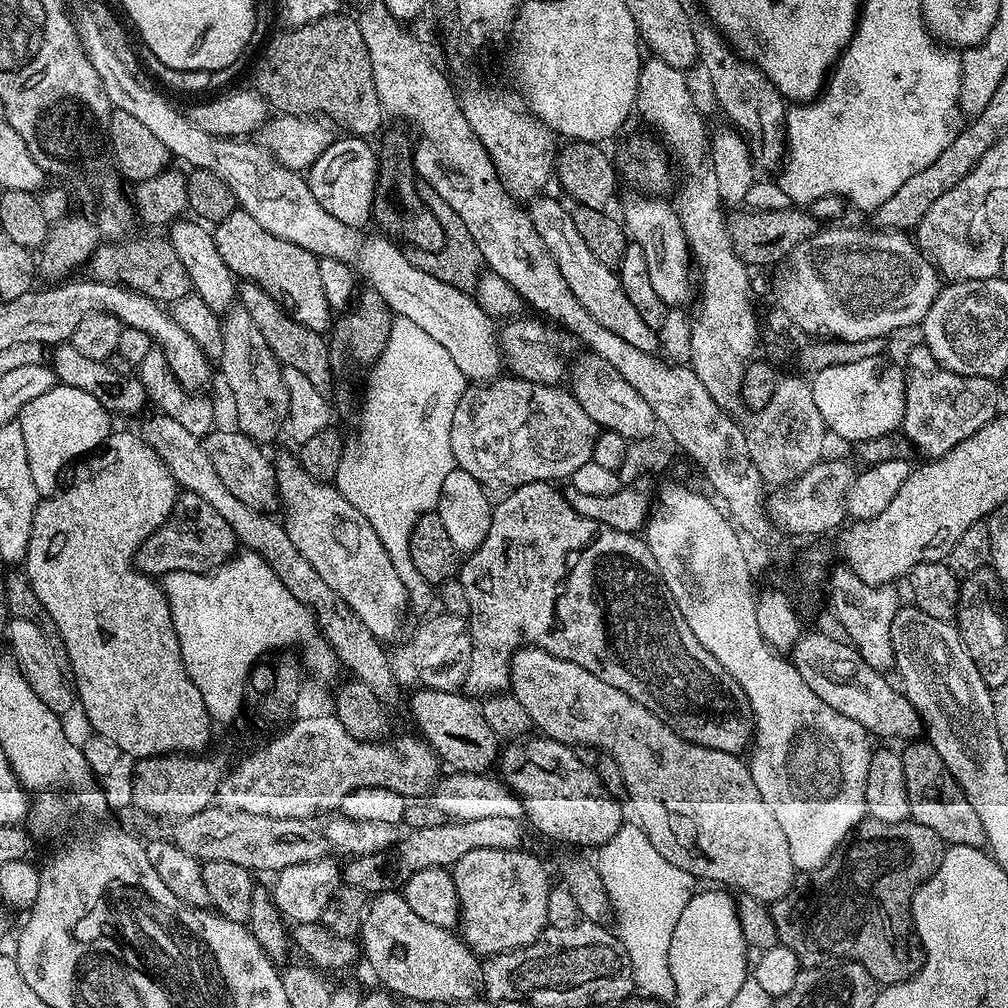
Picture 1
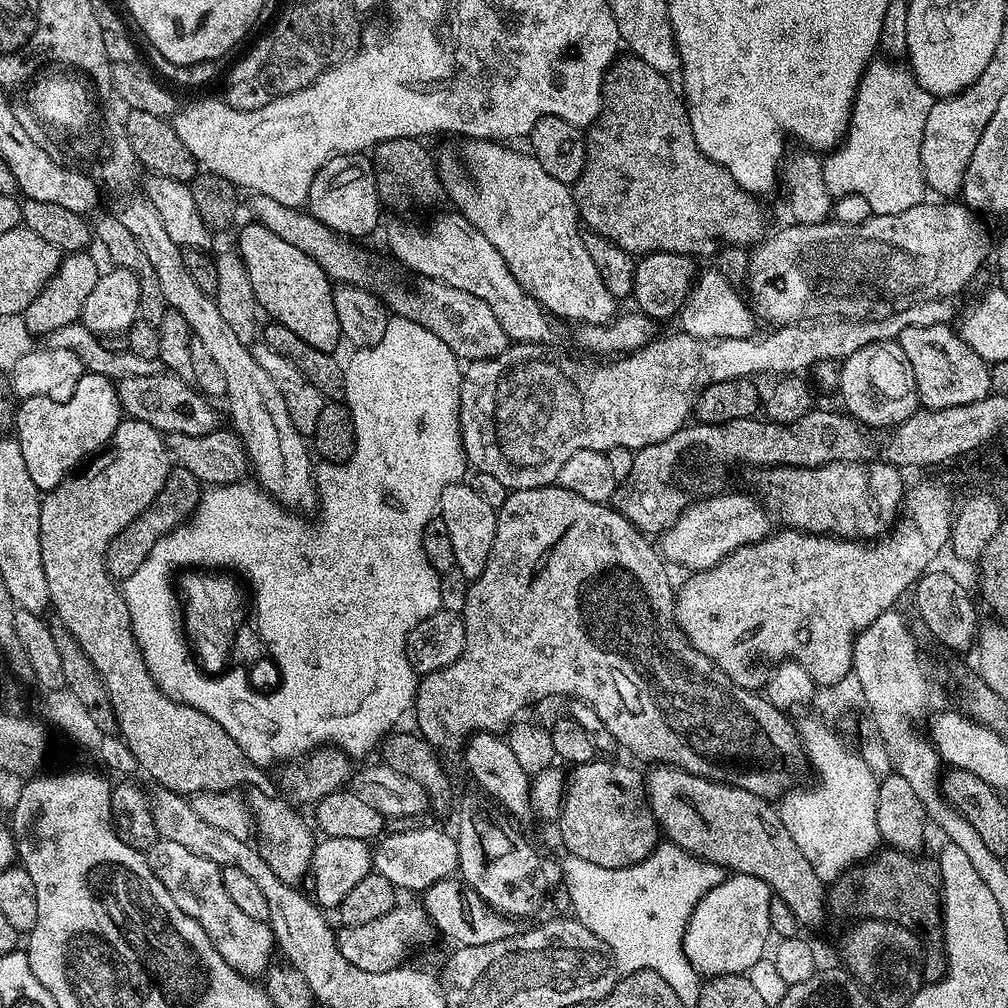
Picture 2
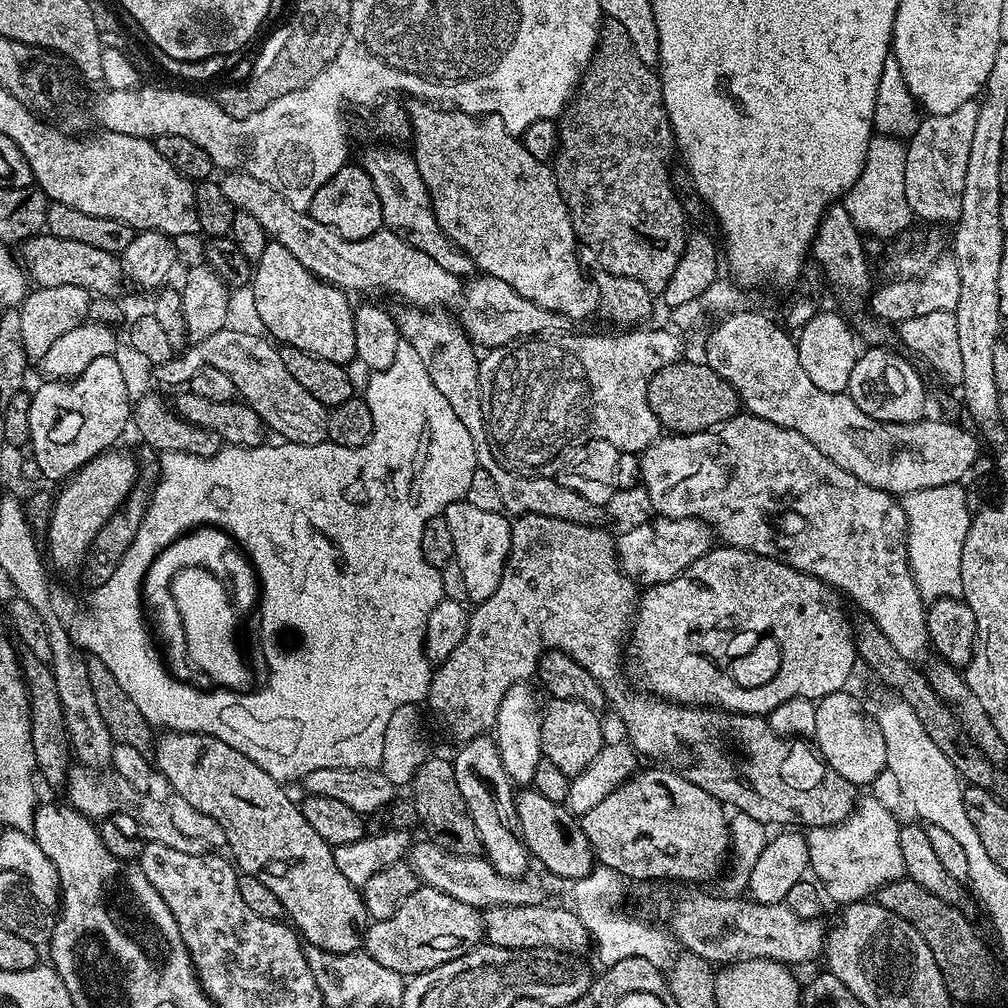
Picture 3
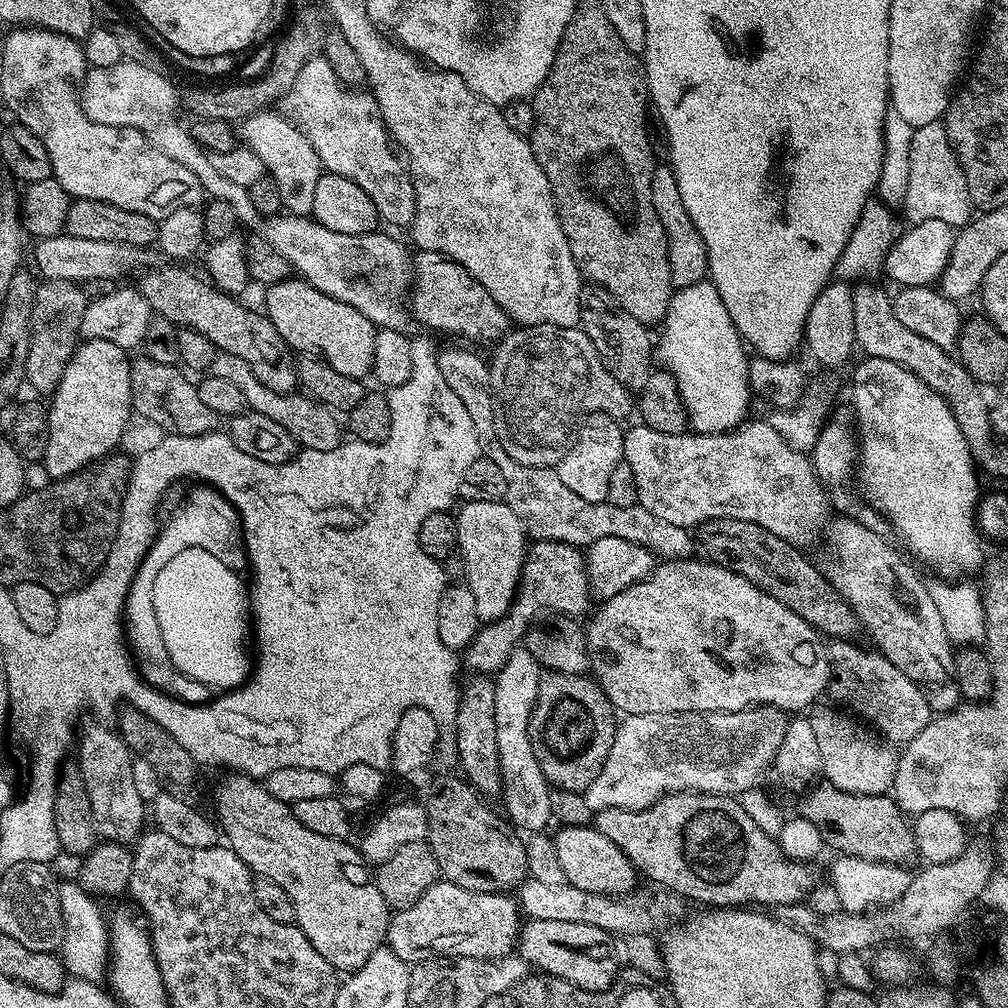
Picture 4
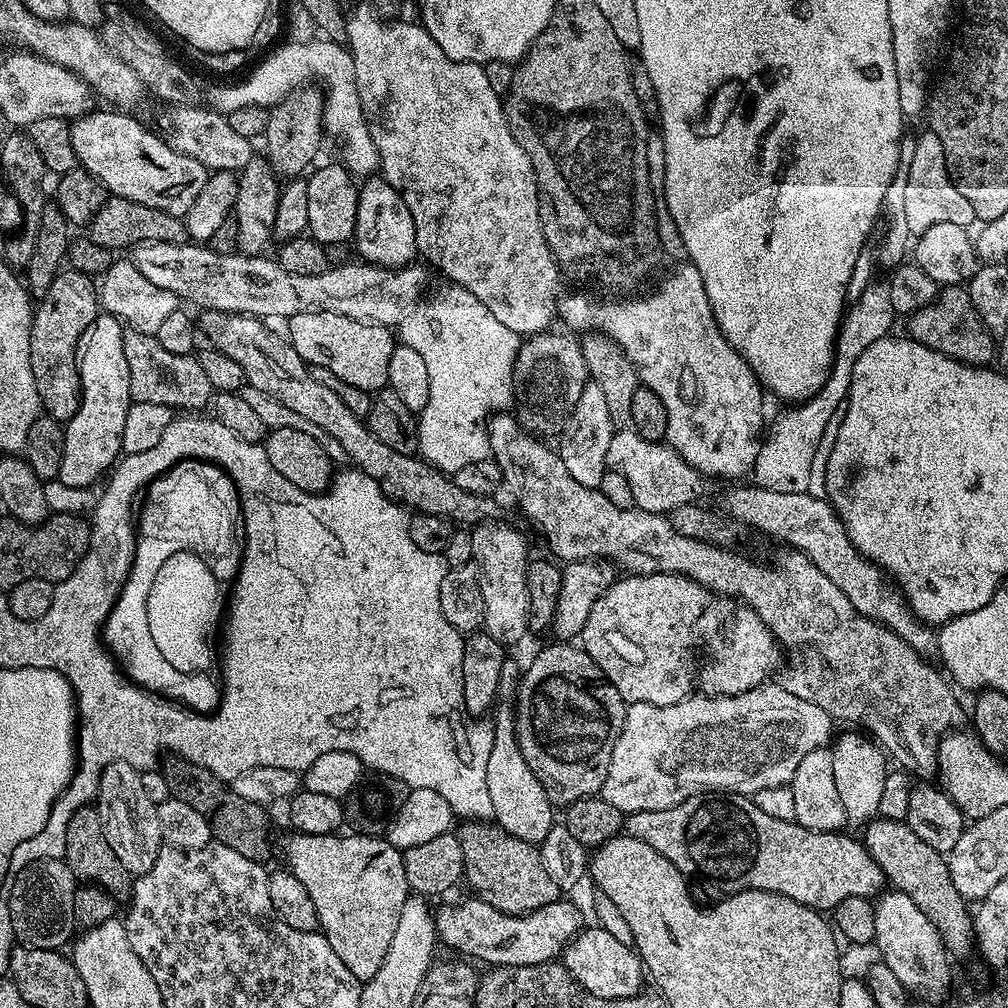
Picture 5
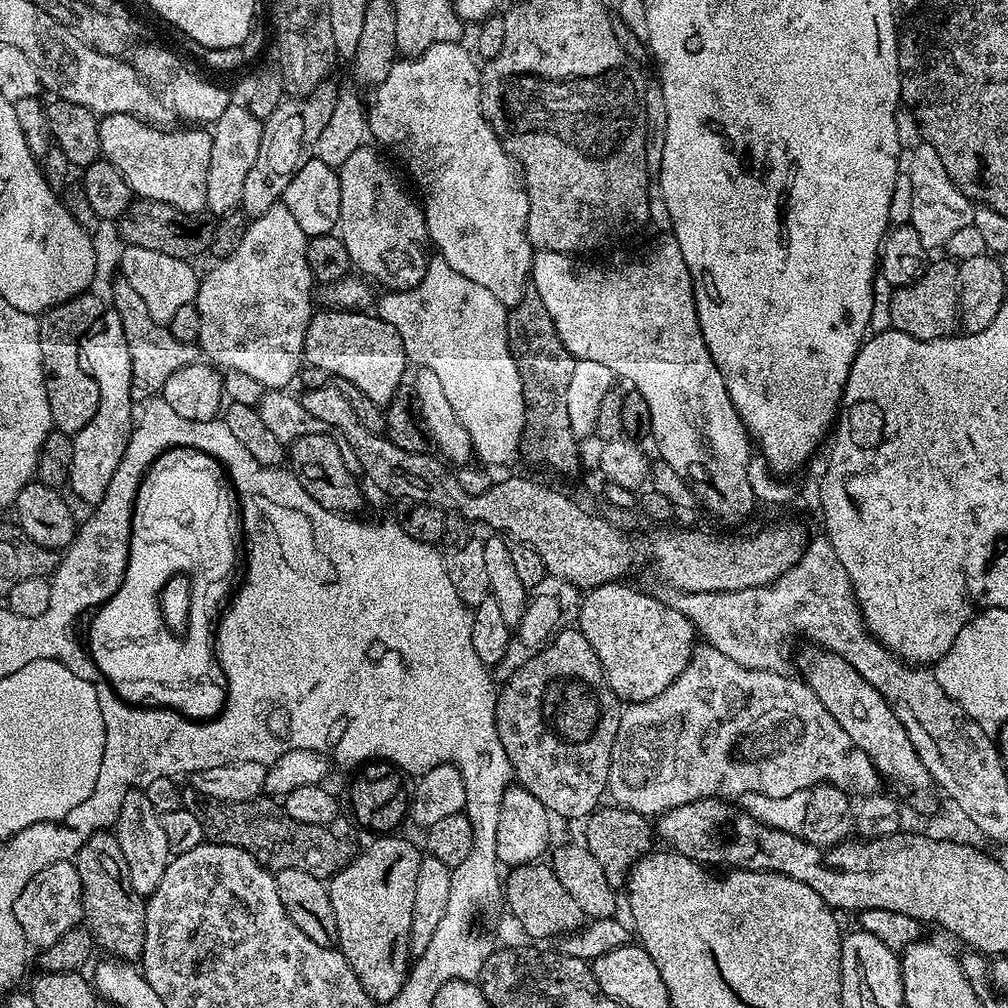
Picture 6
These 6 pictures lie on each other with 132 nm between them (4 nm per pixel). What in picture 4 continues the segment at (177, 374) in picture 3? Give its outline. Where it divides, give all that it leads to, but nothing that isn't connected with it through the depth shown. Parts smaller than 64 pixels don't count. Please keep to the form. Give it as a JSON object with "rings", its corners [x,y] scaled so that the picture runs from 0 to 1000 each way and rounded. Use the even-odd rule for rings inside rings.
{"rings":[[[215,348],[214,354],[210,356],[205,368],[209,372],[233,382],[249,408],[264,411],[264,415],[268,415],[268,419],[276,419],[276,423],[284,423],[286,430],[294,436],[295,441],[301,442],[305,446],[331,446],[339,438],[339,433],[337,433],[339,421],[338,418],[337,421],[333,418],[336,417],[334,410],[330,409],[328,405],[324,405],[322,401],[316,401],[314,397],[305,391],[294,393],[295,391],[268,387],[268,383],[256,379],[256,375],[250,370],[248,363],[244,359],[240,359],[240,355],[232,355],[232,351]]]}

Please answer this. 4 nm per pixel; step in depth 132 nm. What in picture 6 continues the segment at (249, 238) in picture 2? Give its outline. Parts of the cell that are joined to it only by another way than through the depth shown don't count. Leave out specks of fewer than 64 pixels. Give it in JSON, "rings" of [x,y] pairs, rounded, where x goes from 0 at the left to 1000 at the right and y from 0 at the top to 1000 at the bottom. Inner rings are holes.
{"rings":[[[361,308],[324,309],[314,309],[304,327],[303,358],[309,364],[327,367],[333,377],[355,383],[355,387],[359,387],[359,391],[363,391],[363,395],[369,396],[372,401],[385,403],[402,380],[401,368],[407,364],[395,327],[387,323],[387,319]]]}

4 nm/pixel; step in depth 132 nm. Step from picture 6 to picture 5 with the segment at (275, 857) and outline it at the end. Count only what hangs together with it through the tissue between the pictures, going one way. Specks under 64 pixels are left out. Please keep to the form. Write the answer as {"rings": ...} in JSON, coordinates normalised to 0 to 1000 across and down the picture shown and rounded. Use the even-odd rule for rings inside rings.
{"rings":[[[168,749],[162,755],[161,765],[165,780],[169,780],[170,793],[185,796],[190,803],[196,804],[196,808],[204,812],[213,836],[228,839],[228,843],[236,843],[236,847],[249,853],[265,854],[266,810],[262,807],[265,806],[263,799],[236,792],[236,788],[232,788],[223,775],[208,768],[204,760],[196,760],[196,756],[188,756],[180,750]]]}

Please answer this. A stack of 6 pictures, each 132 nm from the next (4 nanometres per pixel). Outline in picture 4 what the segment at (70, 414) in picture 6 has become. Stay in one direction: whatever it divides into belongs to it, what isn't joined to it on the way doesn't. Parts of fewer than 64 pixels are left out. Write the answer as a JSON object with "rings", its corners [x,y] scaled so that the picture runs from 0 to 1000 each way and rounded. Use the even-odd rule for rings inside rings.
{"rings":[[[49,278],[37,285],[30,319],[30,351],[26,351],[24,372],[29,386],[32,384],[34,388],[45,391],[56,388],[71,350],[77,344],[81,312],[85,312],[87,299],[82,294],[80,283],[72,282],[70,278]]]}

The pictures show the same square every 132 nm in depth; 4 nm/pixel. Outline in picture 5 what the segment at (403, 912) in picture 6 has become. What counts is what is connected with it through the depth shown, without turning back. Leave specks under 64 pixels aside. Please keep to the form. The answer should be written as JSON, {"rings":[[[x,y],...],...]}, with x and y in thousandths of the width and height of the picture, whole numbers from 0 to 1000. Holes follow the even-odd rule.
{"rings":[[[291,824],[289,828],[282,837],[282,853],[286,856],[283,858],[285,864],[290,865],[300,879],[304,879],[304,887],[308,887],[312,894],[317,912],[316,924],[325,932],[331,946],[339,950],[343,962],[347,962],[351,970],[359,974],[371,970],[371,966],[375,966],[375,958],[379,958],[383,950],[383,942],[387,942],[387,931],[391,931],[391,923],[395,920],[397,900],[407,887],[401,845],[377,829],[309,829],[296,824]]]}

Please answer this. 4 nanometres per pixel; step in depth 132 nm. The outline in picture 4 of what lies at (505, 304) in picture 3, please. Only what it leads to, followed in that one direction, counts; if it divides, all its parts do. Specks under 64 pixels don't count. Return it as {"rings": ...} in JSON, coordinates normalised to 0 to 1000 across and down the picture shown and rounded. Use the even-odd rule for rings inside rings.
{"rings":[[[414,249],[411,254],[407,313],[433,329],[449,329],[464,337],[488,337],[495,339],[504,332],[506,318],[504,313],[486,296],[482,284],[474,280],[457,262],[434,250]]]}

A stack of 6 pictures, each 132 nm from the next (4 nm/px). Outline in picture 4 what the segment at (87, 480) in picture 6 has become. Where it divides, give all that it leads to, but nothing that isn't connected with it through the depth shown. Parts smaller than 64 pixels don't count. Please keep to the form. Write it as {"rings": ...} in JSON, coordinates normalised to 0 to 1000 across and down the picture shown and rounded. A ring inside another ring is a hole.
{"rings":[[[83,337],[71,350],[69,359],[65,363],[65,367],[62,371],[62,377],[58,379],[56,388],[51,390],[50,397],[52,401],[47,402],[48,406],[48,438],[46,438],[46,446],[42,459],[49,468],[52,476],[63,476],[67,472],[71,472],[74,468],[81,468],[84,464],[104,455],[112,447],[111,444],[123,433],[123,428],[127,425],[127,416],[132,416],[131,392],[129,391],[129,353],[124,346],[113,343],[113,339],[105,339],[104,337]]]}

